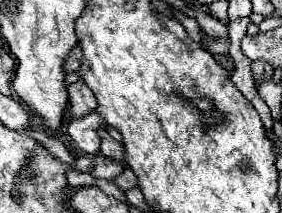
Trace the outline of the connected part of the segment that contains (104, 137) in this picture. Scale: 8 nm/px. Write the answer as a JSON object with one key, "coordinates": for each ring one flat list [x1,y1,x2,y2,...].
{"coordinates":[[101,130,99,132,101,136,101,152,111,158,111,160,117,160,117,162,123,162,125,160,125,146,123,142,115,142,107,130]]}

